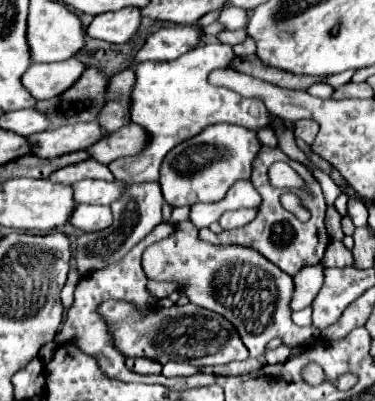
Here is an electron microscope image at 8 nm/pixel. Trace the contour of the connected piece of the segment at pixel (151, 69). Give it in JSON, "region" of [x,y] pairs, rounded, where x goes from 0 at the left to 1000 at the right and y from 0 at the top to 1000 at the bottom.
{"region":[[[571,107],[571,112],[533,112],[464,152],[368,157],[363,212],[352,227],[352,302],[379,312],[395,332],[405,332],[400,337],[405,352],[395,372],[379,382],[389,387],[384,436],[341,436],[325,421],[336,406],[357,406],[368,392],[315,397],[288,411],[288,421],[315,451],[331,451],[331,456],[421,451],[421,421],[437,387],[475,357],[512,347],[517,337],[539,332],[560,312],[603,302],[603,307],[661,317],[672,327],[688,327],[699,317],[725,317],[725,287],[715,282],[699,247],[656,247],[629,227],[613,227],[603,217],[571,217],[555,207],[555,187],[587,167],[613,172],[619,147],[624,147],[624,127],[613,112]]]}

